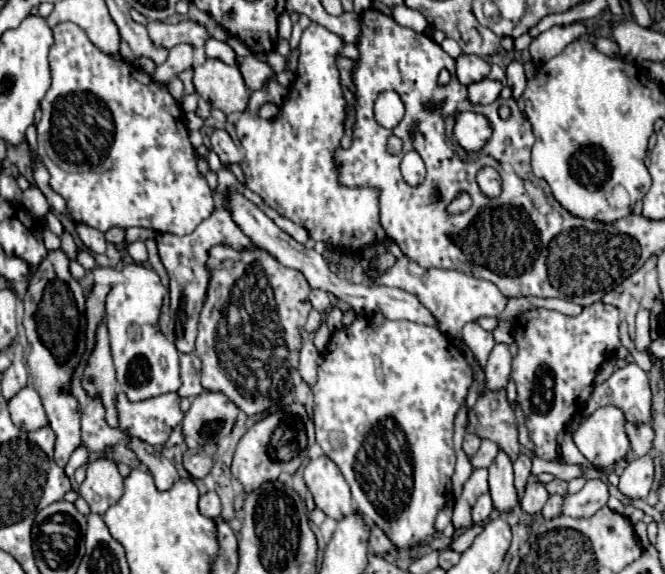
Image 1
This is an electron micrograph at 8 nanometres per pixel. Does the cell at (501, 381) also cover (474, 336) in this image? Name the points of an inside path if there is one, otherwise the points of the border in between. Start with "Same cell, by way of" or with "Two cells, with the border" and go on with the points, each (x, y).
Two cells, with the border (483, 369), (485, 369), (486, 367), (492, 348), (494, 348), (494, 346), (497, 343)

